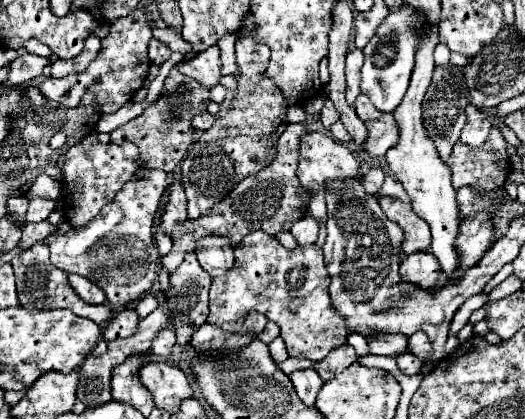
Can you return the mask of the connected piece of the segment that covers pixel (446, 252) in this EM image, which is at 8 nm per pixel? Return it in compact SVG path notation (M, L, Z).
M434 28L432 34L420 44L420 50L416 52L416 66L414 66L414 72L410 78L408 92L404 94L400 106L396 106L396 110L392 112L398 122L398 128L400 128L400 140L396 146L392 146L386 152L386 162L392 170L392 174L396 176L396 180L400 180L404 190L408 192L412 210L428 222L428 226L432 230L432 254L438 258L442 272L446 276L452 276L460 268L460 252L456 248L456 238L458 238L458 230L460 230L460 218L458 218L460 212L456 206L456 190L450 182L450 168L438 158L436 146L426 136L424 126L422 126L422 98L432 80L432 72L434 72L432 52L434 52L436 44L438 44L438 32Z

